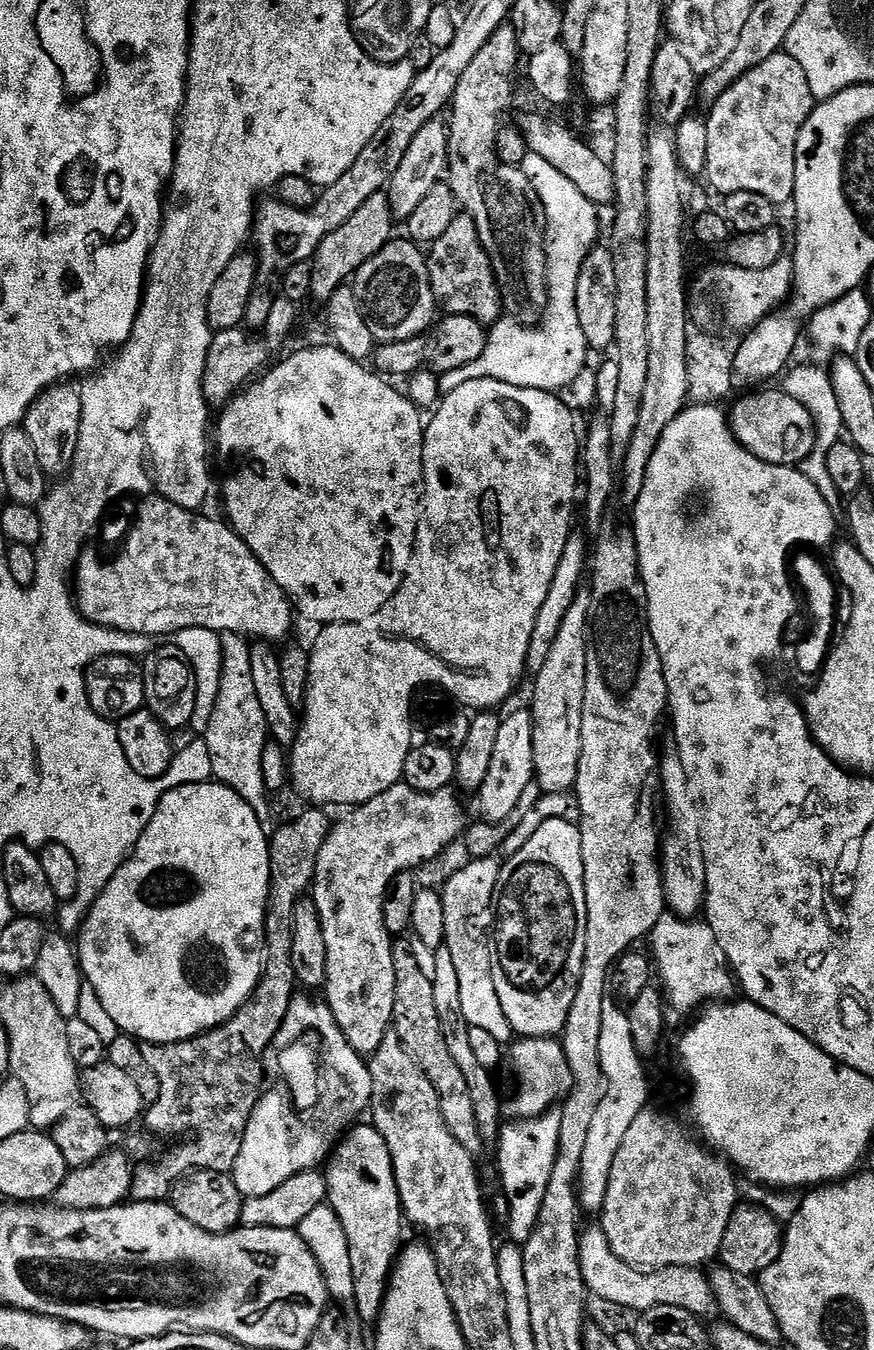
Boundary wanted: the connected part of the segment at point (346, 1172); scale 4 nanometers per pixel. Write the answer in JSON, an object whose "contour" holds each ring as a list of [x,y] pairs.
{"contour":[[[371,1124],[353,1125],[333,1149],[324,1175],[327,1203],[338,1214],[350,1249],[350,1270],[354,1281],[352,1304],[361,1320],[372,1324],[379,1319],[388,1278],[400,1252],[404,1227],[393,1162],[385,1139]]]}

